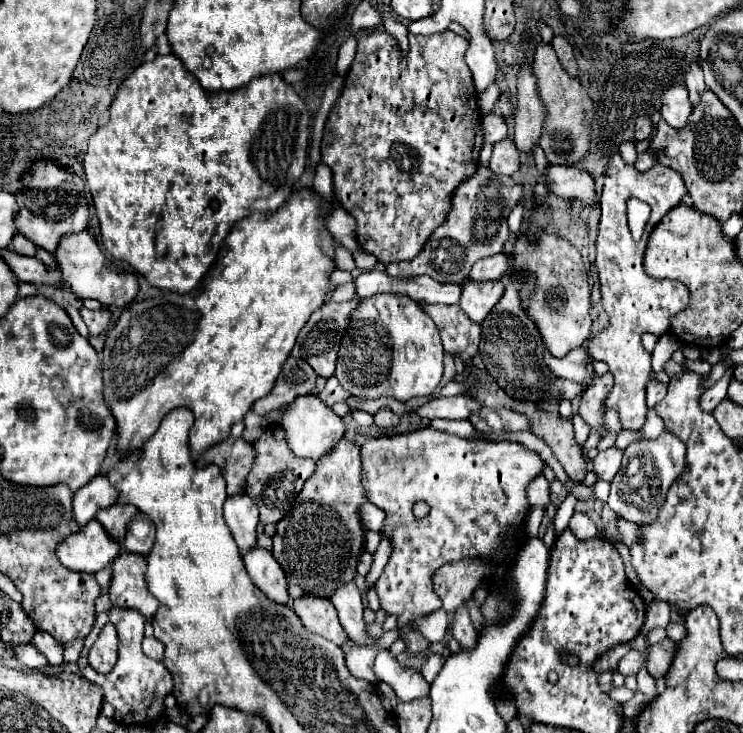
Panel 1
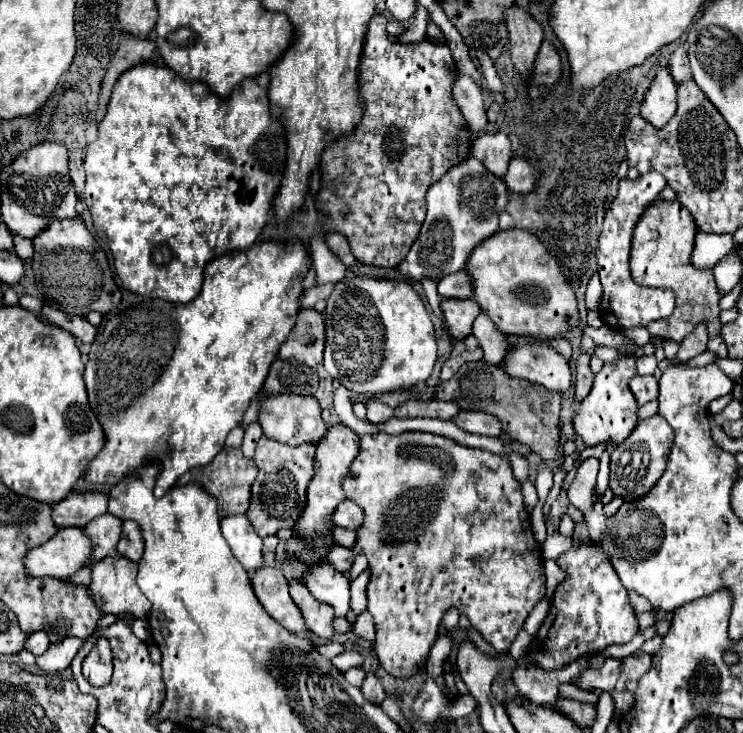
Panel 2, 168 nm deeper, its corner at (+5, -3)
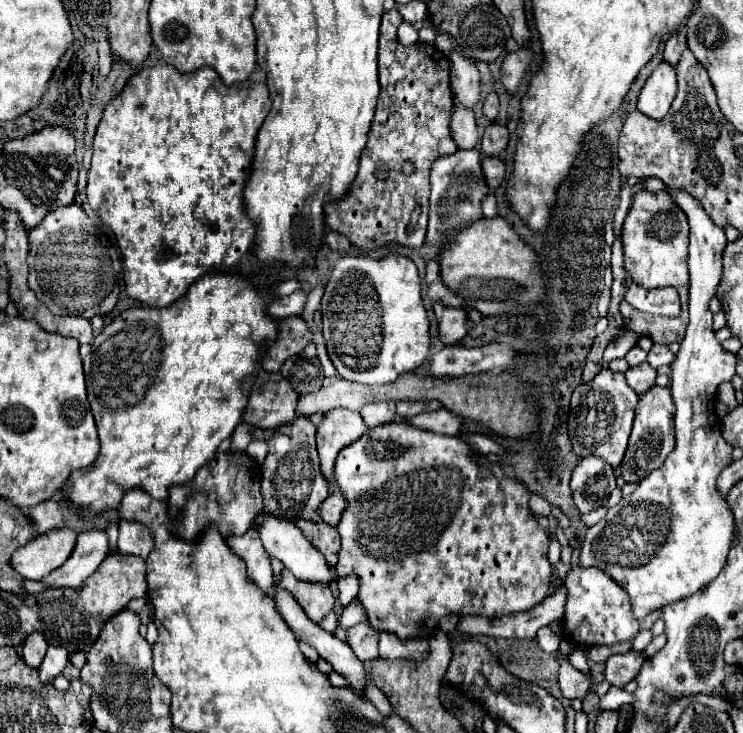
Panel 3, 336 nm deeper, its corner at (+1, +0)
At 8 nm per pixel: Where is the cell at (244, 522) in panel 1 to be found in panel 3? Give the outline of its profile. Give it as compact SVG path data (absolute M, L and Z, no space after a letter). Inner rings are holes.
M252 526L244 536L232 536L228 546L238 558L246 562L246 574L250 582L254 582L264 594L270 594L276 582L270 568L270 556L260 544L260 536L256 536L256 528Z

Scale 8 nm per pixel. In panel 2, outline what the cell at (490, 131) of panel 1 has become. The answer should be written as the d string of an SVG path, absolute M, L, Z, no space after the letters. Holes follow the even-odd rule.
M458 75L454 83L454 99L460 105L460 111L468 127L476 135L482 135L488 127L488 115L486 115L486 107L482 101L482 93L468 75Z

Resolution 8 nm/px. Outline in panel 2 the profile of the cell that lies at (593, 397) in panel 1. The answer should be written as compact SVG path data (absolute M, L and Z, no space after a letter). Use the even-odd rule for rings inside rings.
M588 355L578 357L578 363L576 363L576 383L574 383L574 391L576 391L576 401L578 403L592 391L592 385L594 385L594 373L590 371L588 363L590 363Z

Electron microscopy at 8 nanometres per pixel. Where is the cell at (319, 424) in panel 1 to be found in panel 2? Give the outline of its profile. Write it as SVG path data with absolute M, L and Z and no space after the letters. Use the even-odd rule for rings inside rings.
M272 395L272 399L264 401L264 407L260 409L260 425L264 433L284 445L300 447L300 445L316 445L328 431L326 423L320 417L320 405L318 399L312 395Z

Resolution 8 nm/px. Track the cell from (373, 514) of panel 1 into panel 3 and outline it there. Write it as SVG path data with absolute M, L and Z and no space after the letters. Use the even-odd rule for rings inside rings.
M332 488L332 492L328 494L328 498L320 504L320 516L326 524L336 526L340 522L340 512L344 510L344 496L340 492L340 488Z

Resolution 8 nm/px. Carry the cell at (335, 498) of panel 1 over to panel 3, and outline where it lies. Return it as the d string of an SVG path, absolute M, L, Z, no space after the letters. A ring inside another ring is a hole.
M334 408L326 412L322 422L316 426L316 448L320 454L322 472L328 482L332 482L332 468L340 448L352 444L360 434L366 432L364 420L358 412L346 408Z

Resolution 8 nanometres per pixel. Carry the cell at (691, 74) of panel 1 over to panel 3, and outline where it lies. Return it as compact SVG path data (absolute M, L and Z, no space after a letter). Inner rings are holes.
M676 32L676 34L672 34L668 40L666 40L666 44L664 44L664 60L670 64L670 66L676 66L678 64L678 60L680 60L680 56L682 56L682 52L684 52L684 48L686 48L686 36L684 36L684 32Z

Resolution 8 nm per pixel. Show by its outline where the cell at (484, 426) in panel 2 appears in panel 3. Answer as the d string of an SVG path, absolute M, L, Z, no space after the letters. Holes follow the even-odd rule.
M440 408L436 412L424 412L424 414L418 414L412 418L404 418L404 422L408 422L414 428L420 428L420 430L448 434L448 436L458 436L460 428L462 428L460 416L452 416L452 412L448 412L444 408Z

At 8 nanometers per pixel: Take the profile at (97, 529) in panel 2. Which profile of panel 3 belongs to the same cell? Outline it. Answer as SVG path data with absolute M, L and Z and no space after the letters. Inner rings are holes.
M96 530L82 532L76 540L72 556L52 574L44 576L42 582L46 586L78 588L90 574L96 572L96 568L106 556L108 556L108 536Z

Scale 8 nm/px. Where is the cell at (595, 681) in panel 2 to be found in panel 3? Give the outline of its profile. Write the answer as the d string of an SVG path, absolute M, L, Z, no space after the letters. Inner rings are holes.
M568 662L568 666L560 666L560 690L562 690L564 698L568 698L568 700L580 698L582 700L590 686L592 686L590 676L586 678L586 674L576 670L570 662Z

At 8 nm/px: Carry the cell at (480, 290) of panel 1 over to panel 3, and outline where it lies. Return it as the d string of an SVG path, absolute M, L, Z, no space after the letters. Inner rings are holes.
M434 304L434 314L438 318L438 338L442 344L458 344L466 336L466 312L462 308Z

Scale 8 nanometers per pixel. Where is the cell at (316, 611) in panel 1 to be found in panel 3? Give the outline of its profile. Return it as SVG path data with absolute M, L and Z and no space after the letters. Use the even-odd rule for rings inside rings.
M286 568L282 570L278 584L296 598L296 602L304 608L306 616L314 622L320 622L334 606L334 596L332 596L328 584L296 580L292 576L292 572L288 572Z

